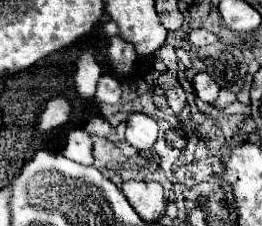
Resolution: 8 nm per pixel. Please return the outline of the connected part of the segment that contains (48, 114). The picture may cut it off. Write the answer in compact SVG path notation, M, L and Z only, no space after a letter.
M55 96L41 110L41 114L37 118L35 132L37 134L47 134L55 128L61 128L61 126L69 124L71 116L73 116L73 104L65 96Z

